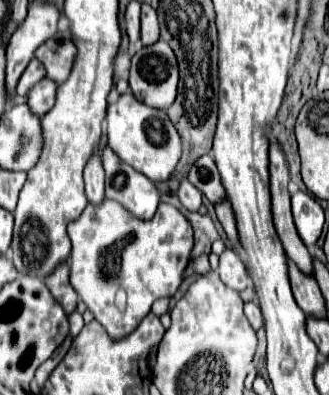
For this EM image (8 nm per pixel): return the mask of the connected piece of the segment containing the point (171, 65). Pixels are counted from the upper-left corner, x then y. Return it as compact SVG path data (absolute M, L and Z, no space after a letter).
M159 39L157 43L149 47L141 47L133 57L131 57L131 75L129 75L129 87L137 99L143 103L149 103L153 107L169 109L175 103L177 97L177 85L179 85L179 67L177 67L177 57L173 49L169 47L167 41Z

